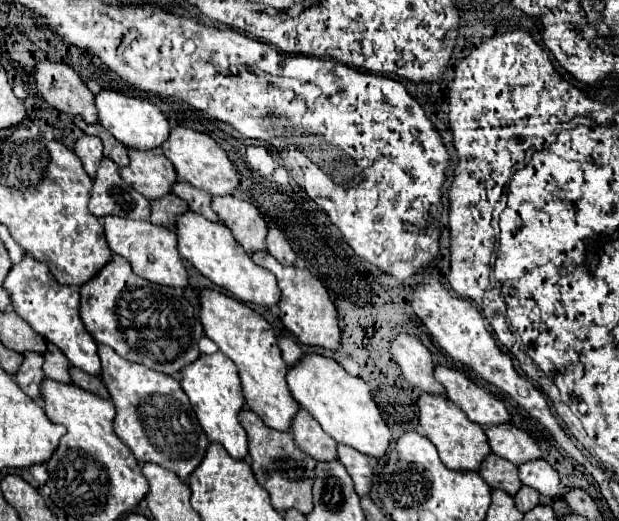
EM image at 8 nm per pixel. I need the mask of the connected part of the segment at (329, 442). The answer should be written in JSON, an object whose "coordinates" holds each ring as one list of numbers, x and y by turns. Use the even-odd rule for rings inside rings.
{"coordinates":[[299,408,291,422,291,434,297,444,305,454,313,456,315,460,335,460,337,452,335,446,337,442,321,430,321,426,315,422,315,418,305,410]]}

